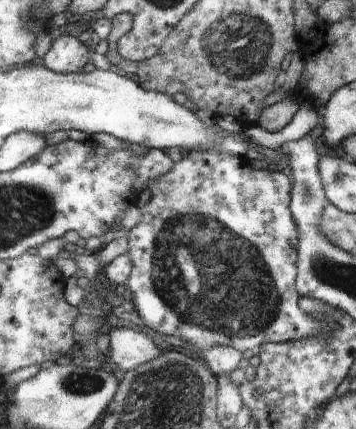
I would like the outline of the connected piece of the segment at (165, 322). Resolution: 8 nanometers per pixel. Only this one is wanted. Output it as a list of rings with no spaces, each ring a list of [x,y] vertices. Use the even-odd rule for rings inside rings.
[[[224,148],[191,149],[183,153],[168,174],[153,179],[148,188],[152,197],[141,207],[140,222],[128,233],[126,254],[131,258],[131,274],[128,276],[126,287],[127,296],[133,301],[136,313],[140,313],[140,317],[150,329],[162,335],[180,337],[199,349],[204,346],[223,345],[242,353],[252,347],[261,347],[266,342],[284,343],[317,336],[317,324],[313,316],[308,316],[306,312],[298,309],[298,293],[294,289],[294,277],[297,276],[298,230],[289,208],[291,180],[288,171],[254,169],[246,158],[232,155]],[[290,289],[294,289],[294,295],[286,295]]]

